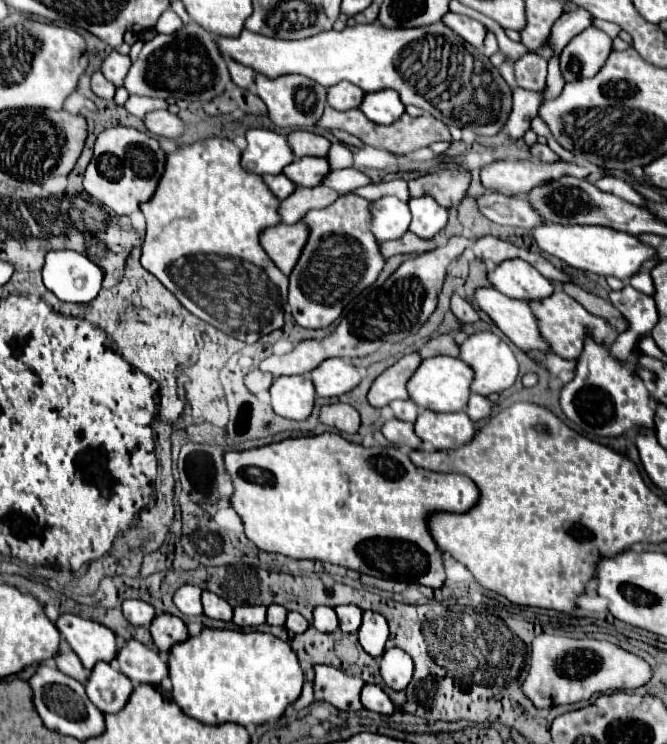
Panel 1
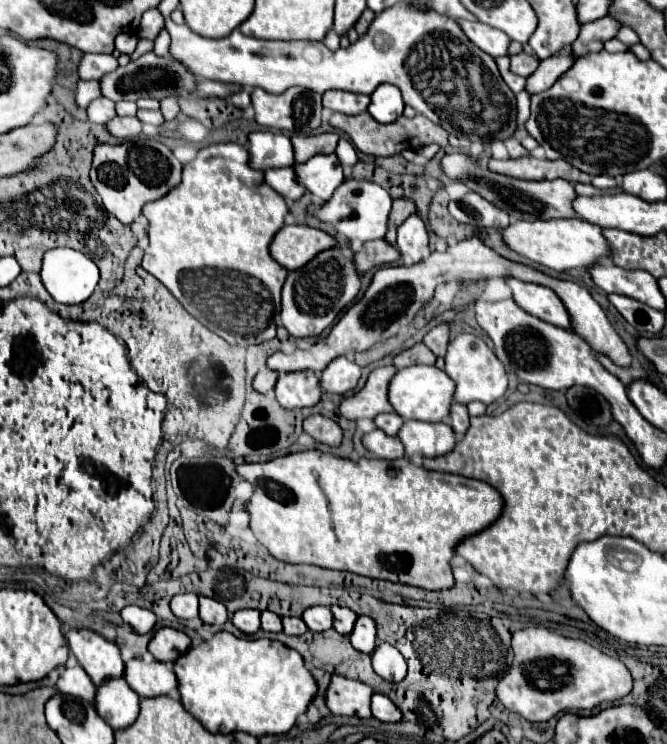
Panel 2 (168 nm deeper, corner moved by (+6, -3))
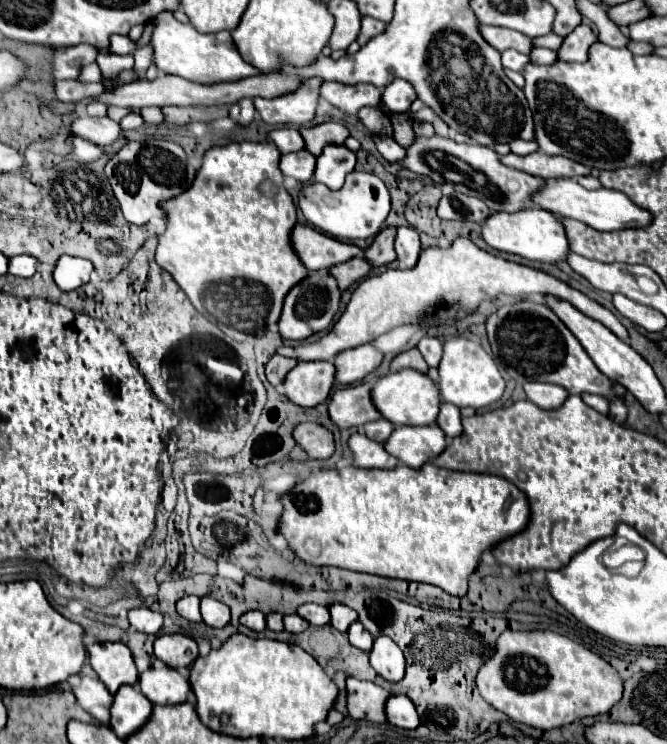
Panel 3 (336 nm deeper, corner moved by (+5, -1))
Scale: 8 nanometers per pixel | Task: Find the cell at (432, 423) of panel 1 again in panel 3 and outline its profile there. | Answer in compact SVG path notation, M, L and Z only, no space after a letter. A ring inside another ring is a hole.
M397 426L385 442L389 454L415 470L435 460L445 446L447 438L437 426Z

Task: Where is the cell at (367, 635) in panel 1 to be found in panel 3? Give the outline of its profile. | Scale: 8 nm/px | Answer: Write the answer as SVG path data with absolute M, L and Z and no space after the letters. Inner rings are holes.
M353 622L347 630L347 636L349 636L349 642L355 646L355 648L361 648L365 652L371 650L373 646L373 636L369 632L365 632L363 624L361 622Z

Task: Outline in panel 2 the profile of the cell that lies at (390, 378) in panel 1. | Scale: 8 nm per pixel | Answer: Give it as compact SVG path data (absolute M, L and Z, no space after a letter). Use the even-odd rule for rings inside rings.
M380 366L376 368L364 388L340 404L340 412L348 420L360 418L376 418L382 412L392 412L392 404L388 402L388 386L396 374L396 366Z

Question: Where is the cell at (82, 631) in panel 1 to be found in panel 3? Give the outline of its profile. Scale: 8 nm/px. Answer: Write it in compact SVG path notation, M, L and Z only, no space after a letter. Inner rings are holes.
M105 642L105 644L91 644L87 646L89 662L101 682L109 688L111 694L117 692L119 686L137 682L137 666L133 660L131 650L121 642Z

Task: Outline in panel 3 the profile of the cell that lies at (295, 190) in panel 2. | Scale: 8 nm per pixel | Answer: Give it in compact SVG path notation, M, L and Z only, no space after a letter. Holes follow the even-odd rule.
M301 150L297 154L283 154L281 172L299 182L309 182L315 170L315 156L309 150Z

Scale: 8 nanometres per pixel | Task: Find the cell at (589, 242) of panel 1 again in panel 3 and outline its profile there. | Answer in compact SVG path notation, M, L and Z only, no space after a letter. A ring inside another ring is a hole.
M525 208L521 212L493 212L489 220L483 220L483 240L499 250L509 254L519 254L537 262L557 262L569 254L569 240L561 226L561 216L555 216L541 208Z

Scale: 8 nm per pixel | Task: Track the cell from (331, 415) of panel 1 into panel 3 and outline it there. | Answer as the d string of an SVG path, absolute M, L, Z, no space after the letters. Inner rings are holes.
M299 424L293 432L295 442L307 452L309 458L319 458L325 460L335 452L335 444L333 444L333 436L329 430L325 430L319 424Z

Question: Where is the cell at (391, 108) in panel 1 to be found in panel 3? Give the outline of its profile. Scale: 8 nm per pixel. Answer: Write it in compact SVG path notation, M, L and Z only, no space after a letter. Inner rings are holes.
M395 80L383 92L383 104L391 112L405 112L415 100L417 100L417 92L413 84L409 84L407 80Z

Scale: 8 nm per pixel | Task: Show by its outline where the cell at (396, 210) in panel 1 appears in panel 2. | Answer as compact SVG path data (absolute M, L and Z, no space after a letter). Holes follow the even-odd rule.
M346 180L334 192L334 196L316 212L316 218L330 224L338 236L350 242L368 242L386 236L388 216L392 208L392 196L378 184L366 180Z

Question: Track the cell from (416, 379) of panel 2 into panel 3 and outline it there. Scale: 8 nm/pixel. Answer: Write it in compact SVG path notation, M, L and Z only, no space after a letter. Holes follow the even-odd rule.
M399 370L395 374L381 376L371 388L373 404L385 420L395 426L433 426L439 414L439 390L429 376L415 370Z

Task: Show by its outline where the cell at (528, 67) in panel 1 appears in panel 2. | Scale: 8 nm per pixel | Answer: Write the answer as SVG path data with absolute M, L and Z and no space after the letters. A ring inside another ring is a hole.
M516 54L516 56L510 56L510 70L516 74L516 76L522 76L522 78L528 78L530 74L534 74L536 66L540 64L538 58L530 56L530 54Z

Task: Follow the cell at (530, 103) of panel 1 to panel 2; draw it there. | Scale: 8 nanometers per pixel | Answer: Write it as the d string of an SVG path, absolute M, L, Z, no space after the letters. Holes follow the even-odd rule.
M564 46L556 58L540 62L538 70L526 80L526 92L532 96L548 90L548 86L552 86L552 82L556 82L556 78L560 78L560 74L564 74L572 64L574 62L570 60L570 46Z

